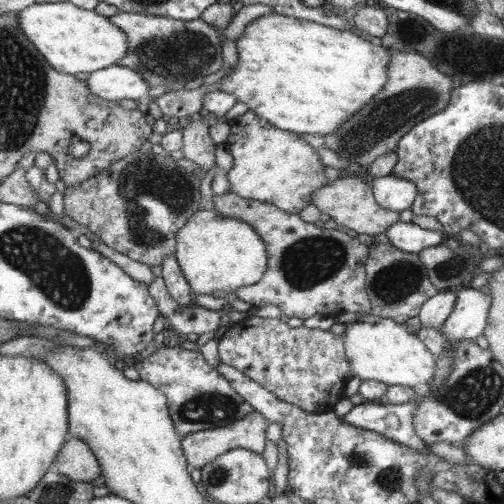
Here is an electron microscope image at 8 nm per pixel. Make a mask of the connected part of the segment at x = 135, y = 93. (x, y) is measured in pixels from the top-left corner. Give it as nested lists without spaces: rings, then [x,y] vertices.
[[[119,64],[90,73],[85,82],[100,98],[118,103],[120,100],[138,101],[151,88],[140,71]]]

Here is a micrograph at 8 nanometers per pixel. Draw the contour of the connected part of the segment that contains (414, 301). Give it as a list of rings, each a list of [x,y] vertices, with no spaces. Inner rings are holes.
[[[385,234],[373,236],[369,245],[367,271],[366,290],[372,303],[371,314],[394,319],[394,322],[405,324],[408,318],[418,316],[422,304],[438,294],[439,288],[429,278],[429,269],[422,263],[421,256],[398,250]]]

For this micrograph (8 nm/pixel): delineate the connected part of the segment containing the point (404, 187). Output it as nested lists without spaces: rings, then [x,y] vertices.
[[[392,174],[375,177],[374,194],[382,207],[394,212],[402,212],[411,207],[417,195],[416,185]]]

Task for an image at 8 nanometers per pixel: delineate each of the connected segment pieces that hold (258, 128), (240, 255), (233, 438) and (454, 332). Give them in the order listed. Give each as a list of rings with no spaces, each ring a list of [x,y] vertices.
[[[253,111],[233,120],[230,129],[225,148],[234,160],[226,175],[234,194],[273,203],[290,214],[299,214],[311,204],[314,192],[328,185],[316,148],[302,142],[298,133],[281,130]]]
[[[201,208],[194,213],[184,228],[177,234],[176,260],[180,264],[183,274],[193,289],[194,296],[198,294],[226,295],[232,294],[242,287],[251,287],[261,281],[268,272],[269,254],[264,239],[248,222],[236,218],[226,218],[215,209]]]
[[[254,409],[253,412],[233,422],[232,425],[212,430],[199,430],[197,433],[190,433],[181,437],[182,447],[185,450],[186,459],[190,462],[190,467],[202,469],[230,450],[246,449],[262,454],[266,448],[266,426],[268,426],[268,418],[265,418],[261,411]]]
[[[466,287],[456,292],[456,302],[450,316],[440,327],[449,344],[465,340],[475,341],[483,334],[488,324],[488,309],[491,305],[489,290]]]

